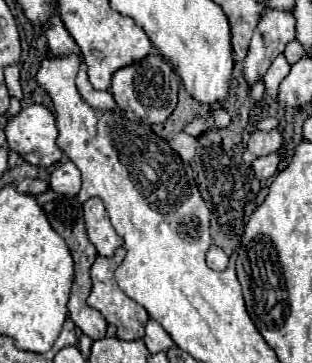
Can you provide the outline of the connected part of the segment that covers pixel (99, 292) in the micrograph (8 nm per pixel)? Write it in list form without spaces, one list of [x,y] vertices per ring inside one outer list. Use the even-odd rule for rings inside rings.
[[[119,247],[113,257],[97,257],[97,259],[95,259],[95,263],[93,263],[93,267],[91,267],[93,289],[91,289],[91,295],[89,295],[87,303],[89,303],[93,309],[97,309],[97,311],[105,317],[107,323],[111,323],[111,325],[117,327],[117,337],[119,337],[119,339],[123,339],[123,341],[143,339],[143,335],[145,335],[145,323],[147,323],[149,315],[147,315],[147,311],[145,311],[141,305],[137,305],[133,299],[129,299],[129,297],[119,289],[119,285],[117,285],[115,279],[113,279],[113,271],[115,271],[117,265],[123,261],[123,257],[125,257],[125,249]]]

